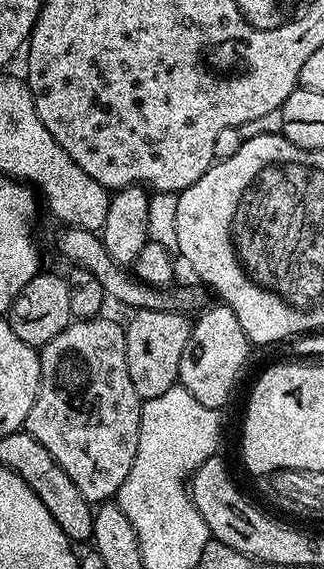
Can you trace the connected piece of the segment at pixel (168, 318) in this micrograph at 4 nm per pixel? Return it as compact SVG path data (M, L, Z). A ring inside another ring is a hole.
M136 309L125 321L125 359L129 363L129 379L133 379L133 391L143 400L157 399L157 395L165 395L169 387L176 385L181 367L181 351L185 351L185 343L189 343L192 318L183 311L161 311L160 309Z

